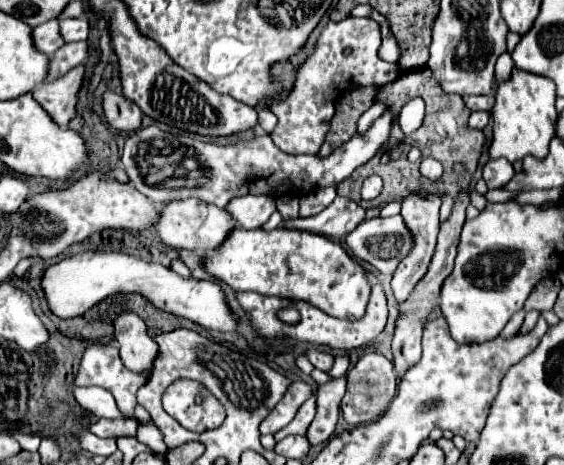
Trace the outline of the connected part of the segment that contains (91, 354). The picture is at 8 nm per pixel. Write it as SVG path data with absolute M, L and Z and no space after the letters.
M112 341L108 345L90 343L86 347L74 383L78 387L98 385L108 389L114 395L118 409L126 417L132 417L136 405L136 391L144 385L144 379L140 379L140 375L132 375L132 371L122 365L116 341Z

